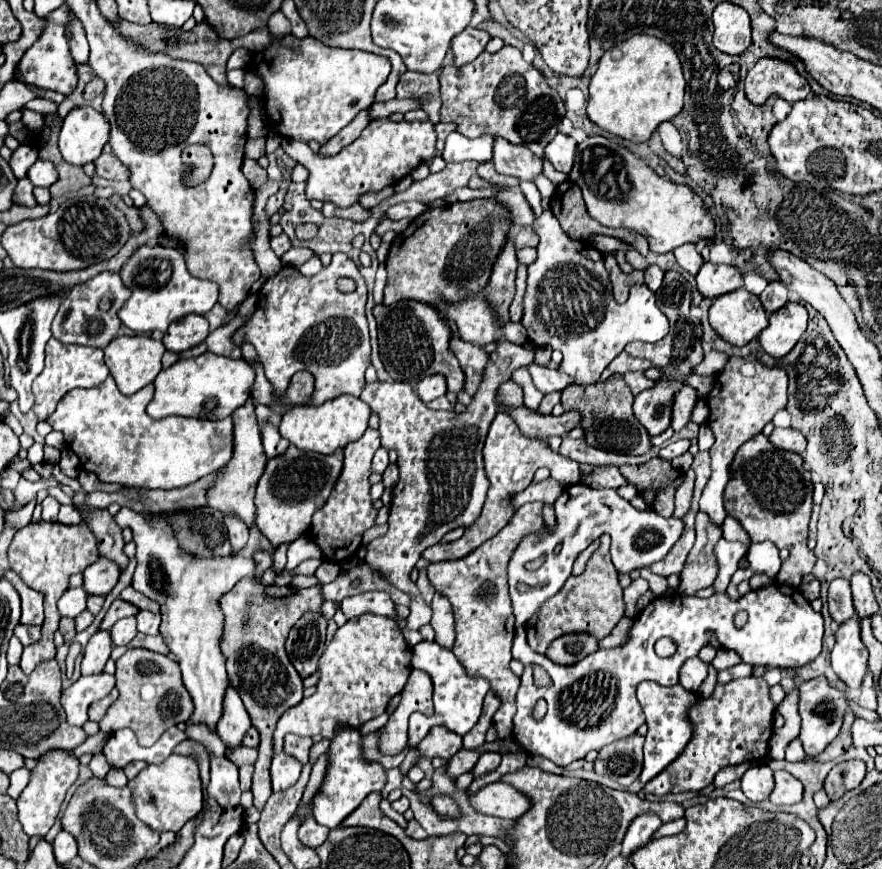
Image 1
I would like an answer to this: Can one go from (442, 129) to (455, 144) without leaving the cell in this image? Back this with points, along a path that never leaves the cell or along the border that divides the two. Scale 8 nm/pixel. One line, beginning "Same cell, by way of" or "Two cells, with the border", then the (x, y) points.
Two cells, with the border (441, 155), (448, 134), (450, 134), (450, 132), (453, 132), (456, 129)

